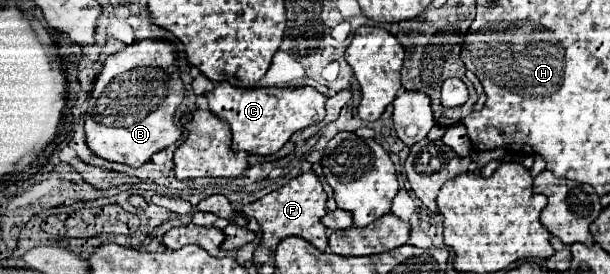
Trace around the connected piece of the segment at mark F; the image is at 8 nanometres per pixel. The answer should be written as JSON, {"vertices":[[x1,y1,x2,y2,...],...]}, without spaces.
{"vertices":[[313,171,301,173,281,189,271,191,263,199,245,205,243,213,255,217,257,223,261,225,265,247,277,247,281,239,289,235,297,235,313,243,319,251,327,251,327,229,321,223,321,217,327,213,327,193,323,191,321,179]]}

